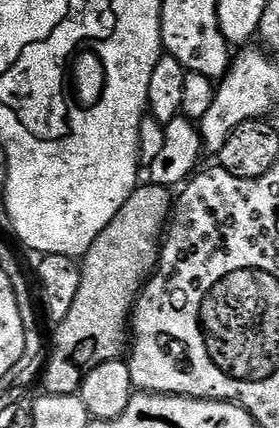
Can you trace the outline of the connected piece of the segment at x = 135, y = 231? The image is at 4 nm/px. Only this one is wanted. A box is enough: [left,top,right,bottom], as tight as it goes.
[43,181,175,395]

